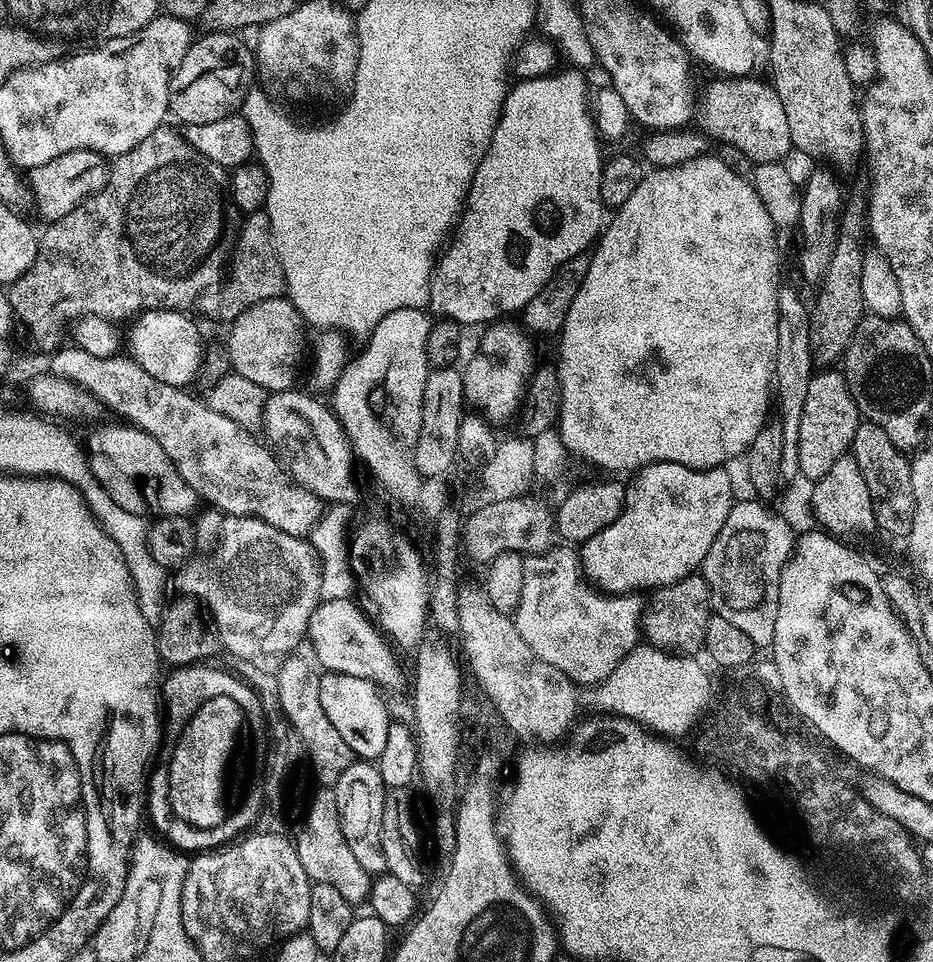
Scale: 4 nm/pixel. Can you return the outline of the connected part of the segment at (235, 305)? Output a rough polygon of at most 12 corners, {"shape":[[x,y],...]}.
{"shape":[[267,211],[238,228],[219,292],[224,322],[285,295]]}

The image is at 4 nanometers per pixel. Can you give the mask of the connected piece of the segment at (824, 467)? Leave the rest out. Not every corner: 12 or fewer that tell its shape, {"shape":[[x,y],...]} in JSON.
{"shape":[[817,371],[798,422],[799,475],[851,449],[860,411],[843,371]]}

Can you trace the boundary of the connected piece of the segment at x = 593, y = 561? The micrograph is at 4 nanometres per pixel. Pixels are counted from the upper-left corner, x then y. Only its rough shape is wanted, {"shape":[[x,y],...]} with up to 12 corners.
{"shape":[[645,464],[579,545],[588,583],[693,575],[731,514],[724,466]]}

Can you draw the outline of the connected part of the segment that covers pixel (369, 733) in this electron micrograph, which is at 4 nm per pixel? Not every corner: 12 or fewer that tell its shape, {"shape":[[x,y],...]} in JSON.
{"shape":[[324,672],[320,701],[353,757],[379,761],[390,717],[372,680]]}

